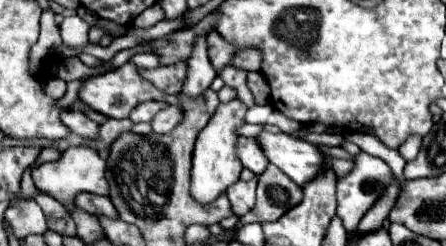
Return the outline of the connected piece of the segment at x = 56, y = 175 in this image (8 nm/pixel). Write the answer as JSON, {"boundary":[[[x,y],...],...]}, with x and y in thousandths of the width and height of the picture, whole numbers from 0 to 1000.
{"boundary":[[[195,593],[150,602],[137,650],[92,667],[72,691],[70,715],[83,772],[92,772],[105,797],[119,797],[150,854],[159,829],[168,837],[168,797],[182,780],[222,789],[222,797],[244,789],[244,748],[235,724],[235,650],[222,626],[209,626],[209,602],[195,602]]]}

